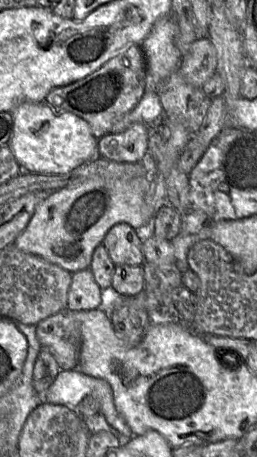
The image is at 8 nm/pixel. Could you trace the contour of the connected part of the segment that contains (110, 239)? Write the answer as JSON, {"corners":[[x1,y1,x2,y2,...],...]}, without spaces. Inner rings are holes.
{"corners":[[126,223,113,226,105,236,105,246,112,262,118,265,138,266,145,261,142,238,137,230]]}

